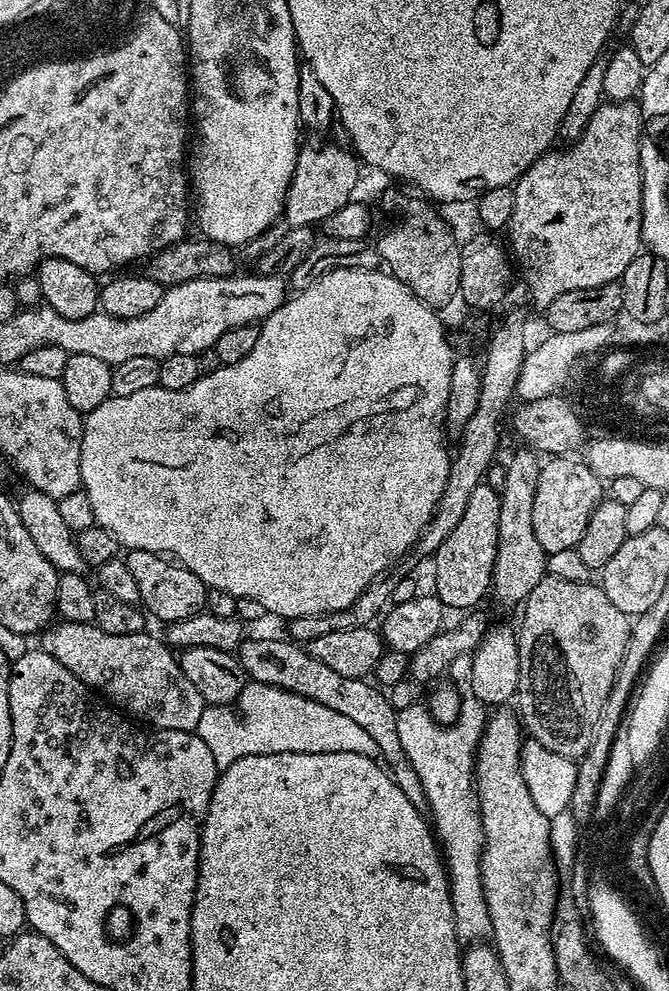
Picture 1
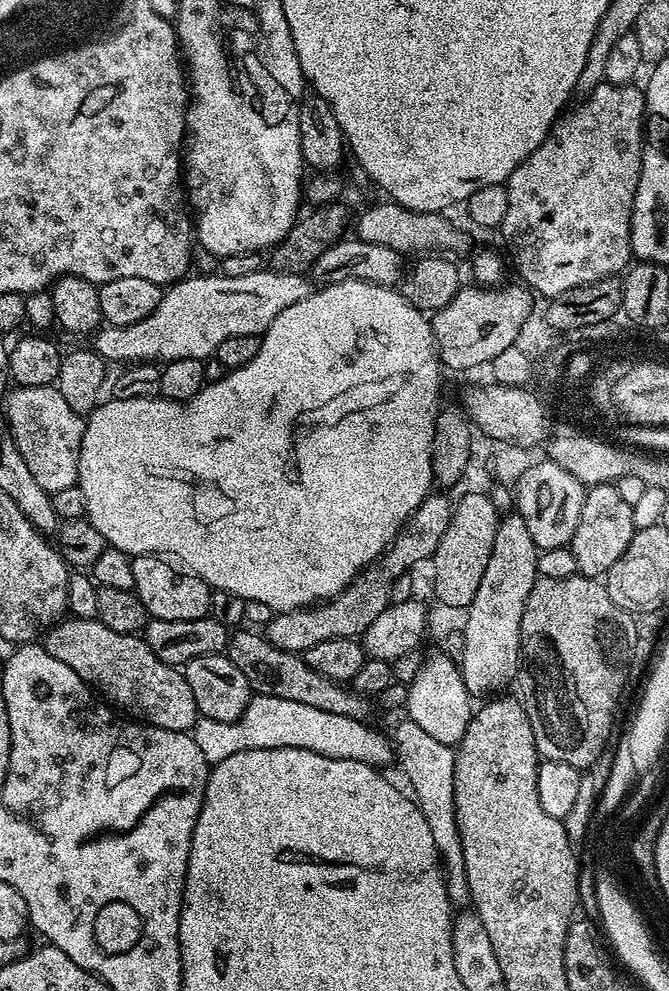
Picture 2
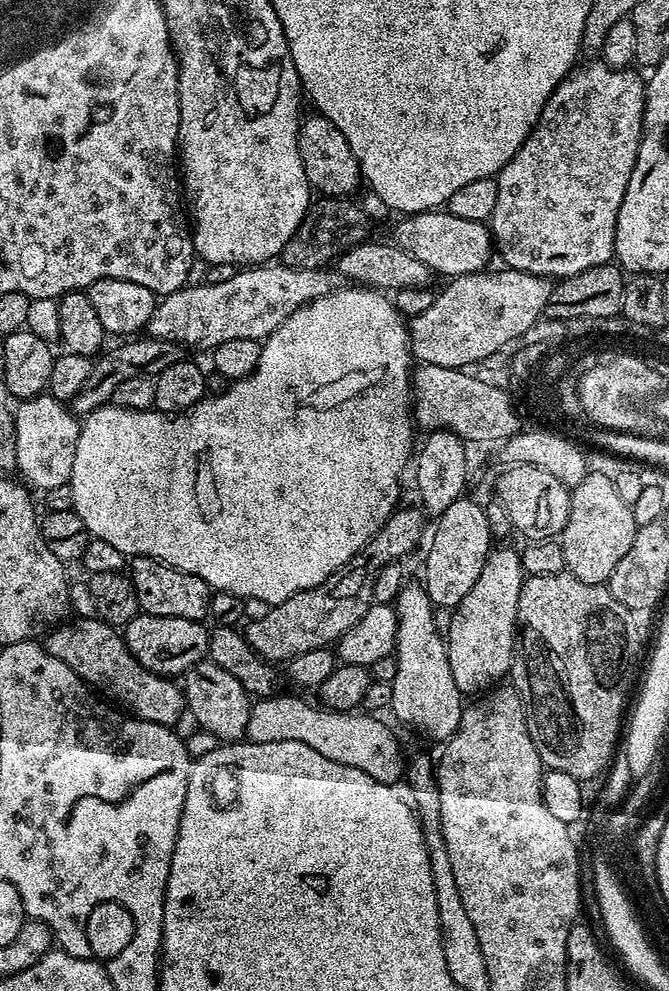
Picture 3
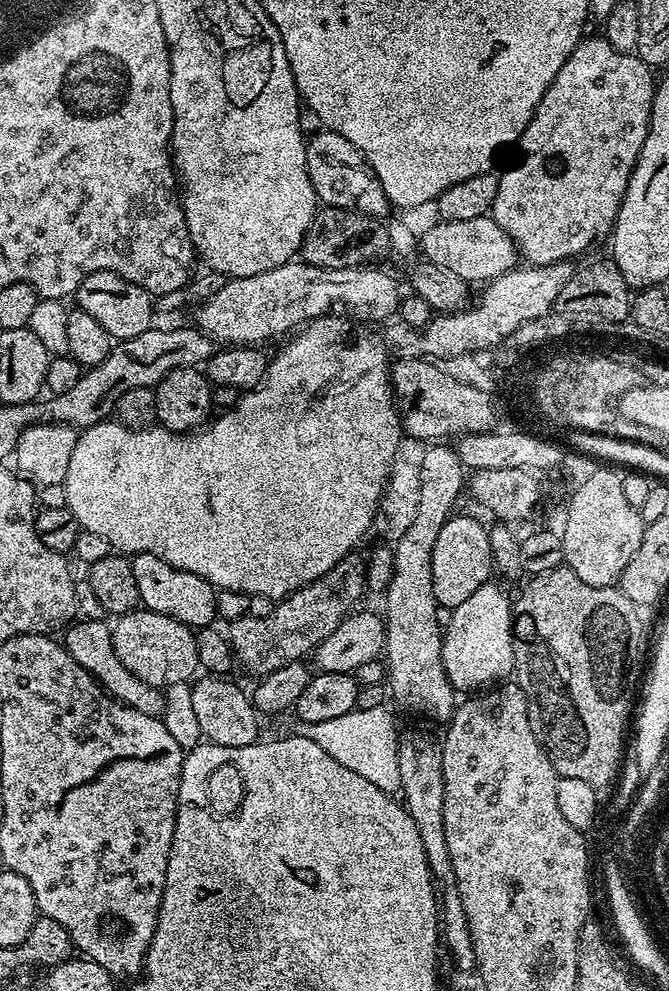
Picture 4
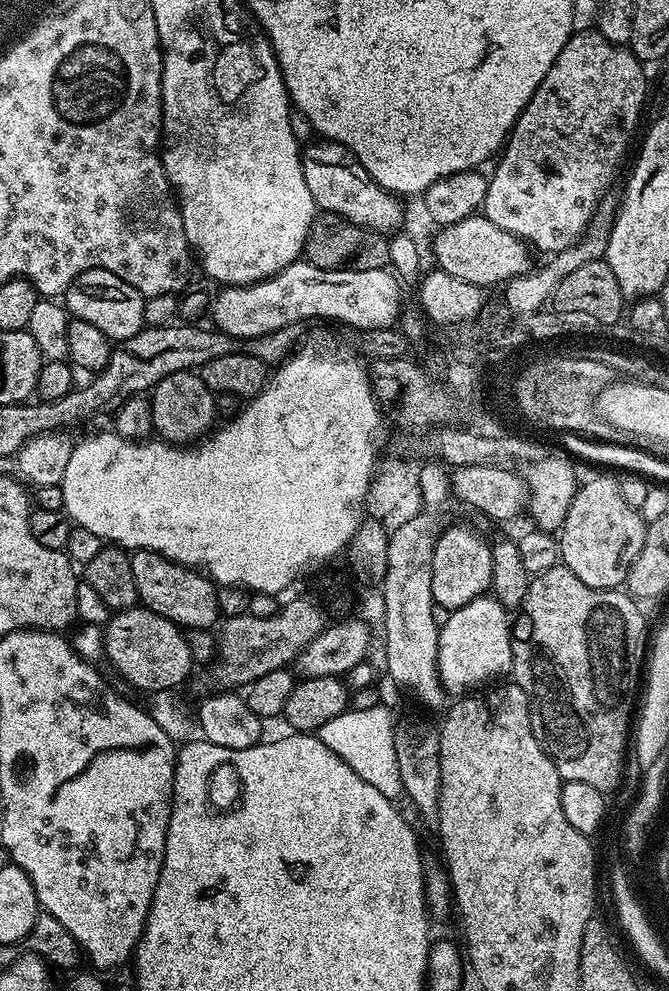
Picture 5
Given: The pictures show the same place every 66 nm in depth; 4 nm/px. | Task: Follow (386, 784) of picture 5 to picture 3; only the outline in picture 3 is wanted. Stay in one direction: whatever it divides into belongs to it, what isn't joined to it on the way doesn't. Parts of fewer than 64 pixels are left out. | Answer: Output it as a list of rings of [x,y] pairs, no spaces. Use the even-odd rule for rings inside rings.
[[[273,694],[267,698],[260,698],[255,701],[252,705],[252,713],[250,714],[250,722],[248,723],[248,730],[246,733],[247,739],[253,744],[261,744],[262,742],[306,742],[306,746],[310,746],[314,750],[318,750],[318,754],[322,754],[326,758],[330,758],[334,762],[339,764],[345,764],[346,766],[354,766],[358,770],[362,770],[366,774],[370,774],[370,778],[374,778],[378,782],[383,784],[390,784],[393,786],[399,785],[400,782],[405,779],[406,776],[406,758],[400,753],[400,740],[383,724],[380,720],[375,720],[375,715],[364,714],[368,716],[356,716],[360,714],[353,714],[352,712],[329,712],[323,707],[317,706],[315,708],[312,704],[307,704],[304,700],[299,700],[296,696],[280,696],[281,694]]]

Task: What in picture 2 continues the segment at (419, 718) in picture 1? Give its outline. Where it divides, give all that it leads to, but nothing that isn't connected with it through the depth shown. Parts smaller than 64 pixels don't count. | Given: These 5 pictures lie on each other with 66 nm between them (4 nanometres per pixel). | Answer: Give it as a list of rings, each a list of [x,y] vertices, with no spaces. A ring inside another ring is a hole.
[[[409,718],[402,719],[394,735],[394,756],[400,760],[400,768],[404,776],[416,787],[414,799],[420,806],[420,813],[426,818],[430,826],[430,834],[434,834],[436,850],[440,853],[443,867],[446,869],[446,883],[448,899],[453,905],[467,905],[468,883],[464,877],[464,859],[462,858],[462,842],[460,831],[456,829],[456,803],[452,800],[452,779],[454,778],[454,762],[456,754],[453,746],[443,745],[430,734],[426,734],[421,726],[416,725]]]

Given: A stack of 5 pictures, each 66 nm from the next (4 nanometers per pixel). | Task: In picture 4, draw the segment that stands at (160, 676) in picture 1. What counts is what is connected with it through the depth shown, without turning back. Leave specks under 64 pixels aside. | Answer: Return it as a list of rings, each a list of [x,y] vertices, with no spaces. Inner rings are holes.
[[[77,619],[63,633],[62,643],[66,651],[74,658],[74,662],[78,662],[78,666],[85,668],[104,687],[104,691],[108,695],[142,714],[150,714],[154,717],[161,715],[165,693],[161,689],[142,682],[142,678],[130,674],[130,670],[126,670],[126,666],[122,666],[118,654],[114,654],[112,629],[104,620]]]

